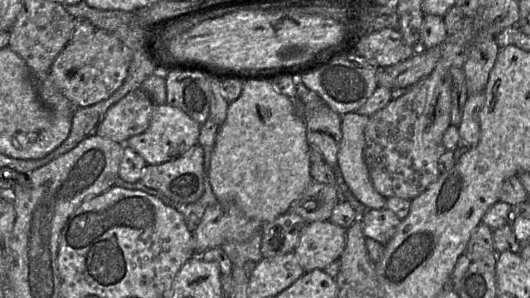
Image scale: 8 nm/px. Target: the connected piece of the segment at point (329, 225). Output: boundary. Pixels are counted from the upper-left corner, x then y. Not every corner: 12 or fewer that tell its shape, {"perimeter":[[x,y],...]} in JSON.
{"perimeter":[[329,220],[308,223],[293,250],[303,270],[339,259],[346,231]]}

